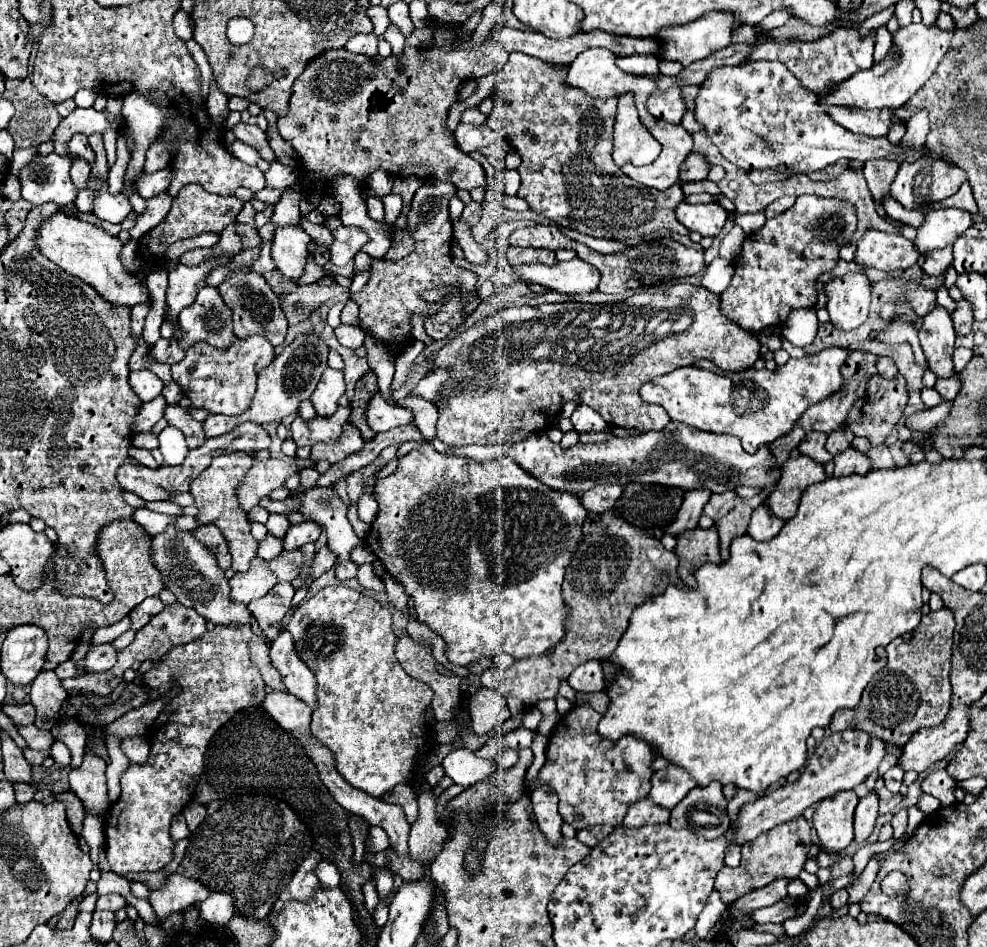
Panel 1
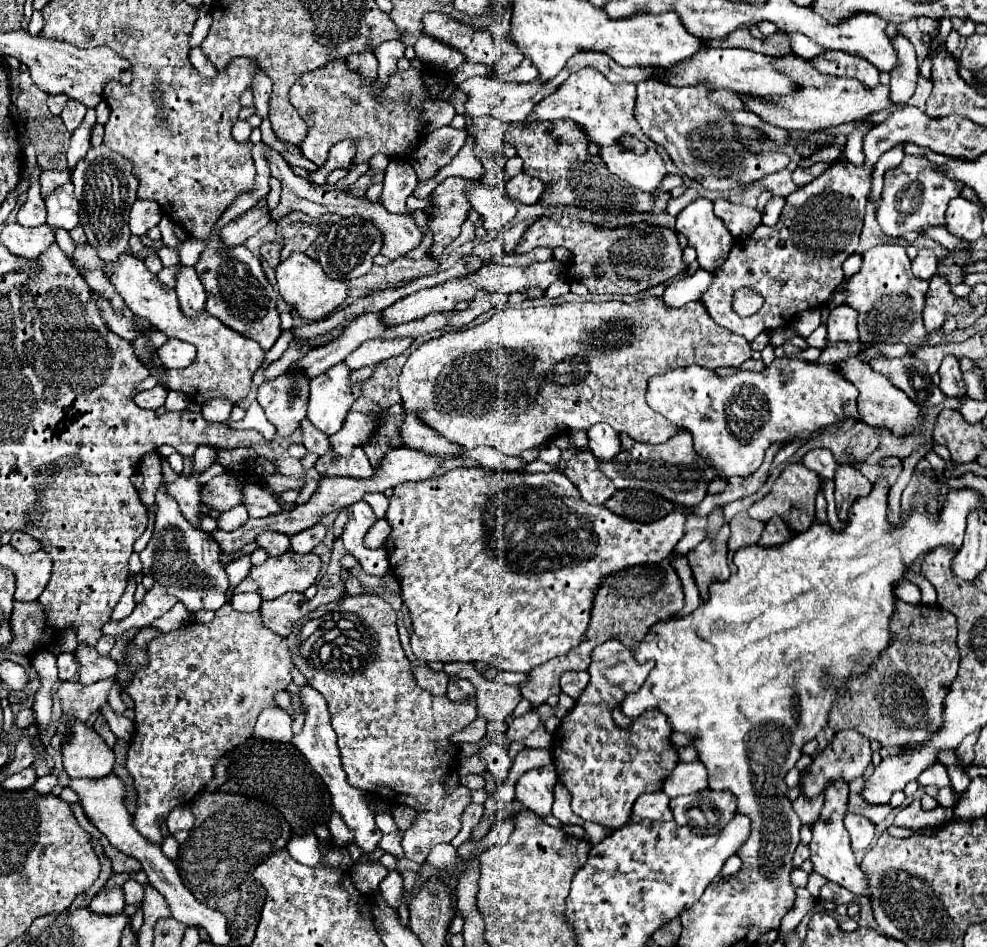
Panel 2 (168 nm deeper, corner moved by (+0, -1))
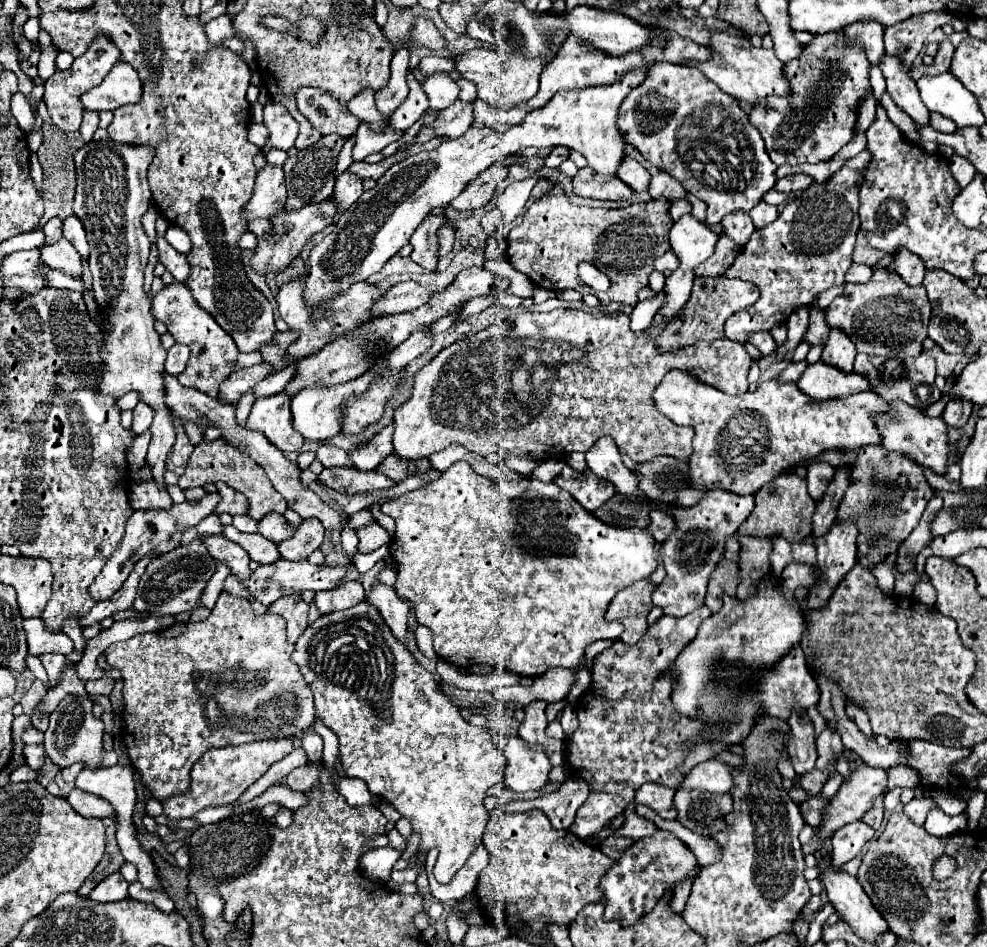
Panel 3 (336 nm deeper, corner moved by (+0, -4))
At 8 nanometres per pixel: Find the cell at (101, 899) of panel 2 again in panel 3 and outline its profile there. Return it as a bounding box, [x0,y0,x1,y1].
[89,872,127,902]

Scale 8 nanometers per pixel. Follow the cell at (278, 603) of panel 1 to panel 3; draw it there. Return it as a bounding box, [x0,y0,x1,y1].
[269,594,309,644]

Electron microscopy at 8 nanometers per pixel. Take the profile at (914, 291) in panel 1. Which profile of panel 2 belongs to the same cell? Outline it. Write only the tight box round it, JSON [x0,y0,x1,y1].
[923,275,969,331]

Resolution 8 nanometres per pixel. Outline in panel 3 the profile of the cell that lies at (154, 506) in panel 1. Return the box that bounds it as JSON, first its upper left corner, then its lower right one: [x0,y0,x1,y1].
[223,525,281,564]

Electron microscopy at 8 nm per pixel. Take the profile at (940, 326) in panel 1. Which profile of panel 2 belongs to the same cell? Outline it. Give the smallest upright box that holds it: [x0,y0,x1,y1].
[939,355,965,397]

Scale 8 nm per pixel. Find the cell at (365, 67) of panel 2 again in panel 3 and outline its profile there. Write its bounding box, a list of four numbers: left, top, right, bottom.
[349,90,387,132]

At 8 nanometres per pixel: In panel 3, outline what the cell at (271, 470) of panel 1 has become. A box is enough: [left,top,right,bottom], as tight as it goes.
[89,494,219,602]

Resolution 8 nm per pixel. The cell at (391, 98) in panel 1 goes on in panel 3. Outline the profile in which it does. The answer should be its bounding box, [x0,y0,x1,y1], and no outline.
[297,88,359,138]

